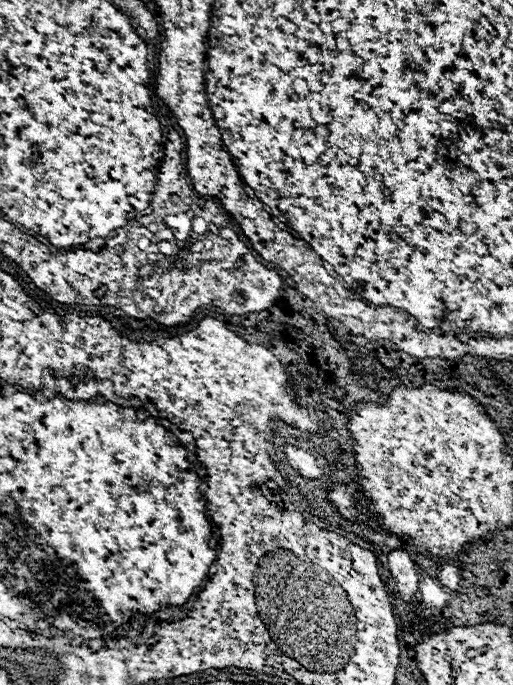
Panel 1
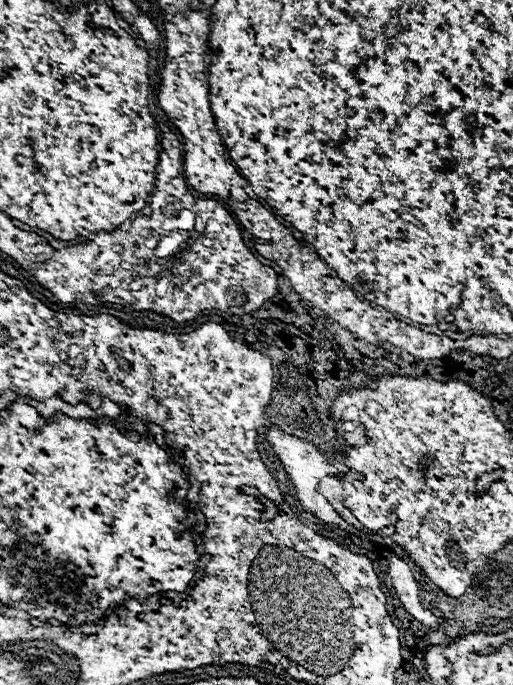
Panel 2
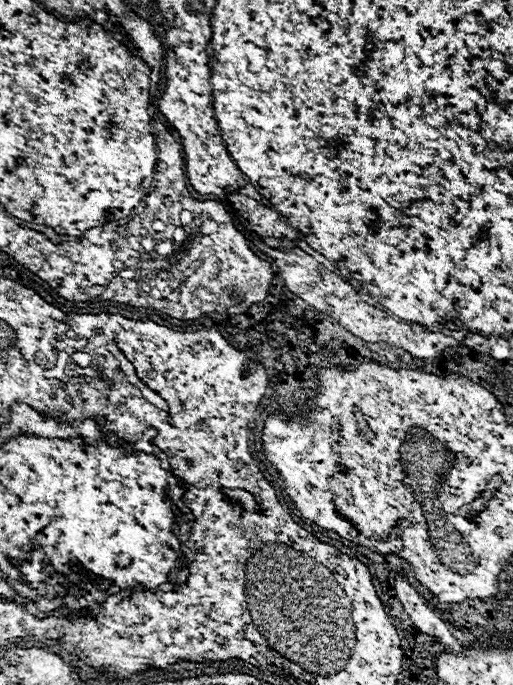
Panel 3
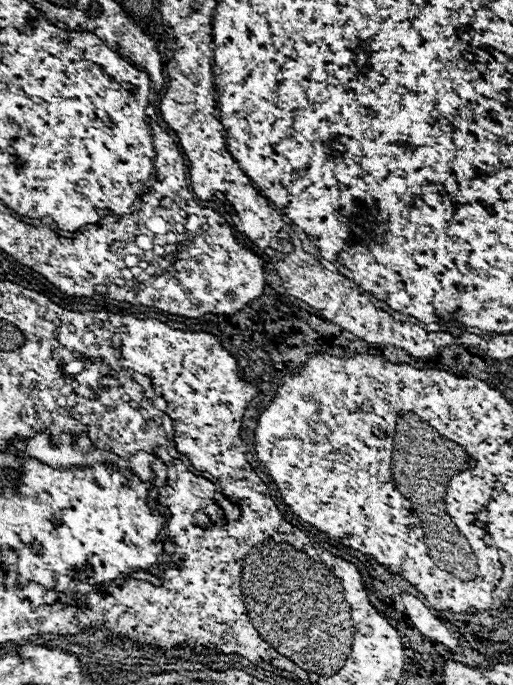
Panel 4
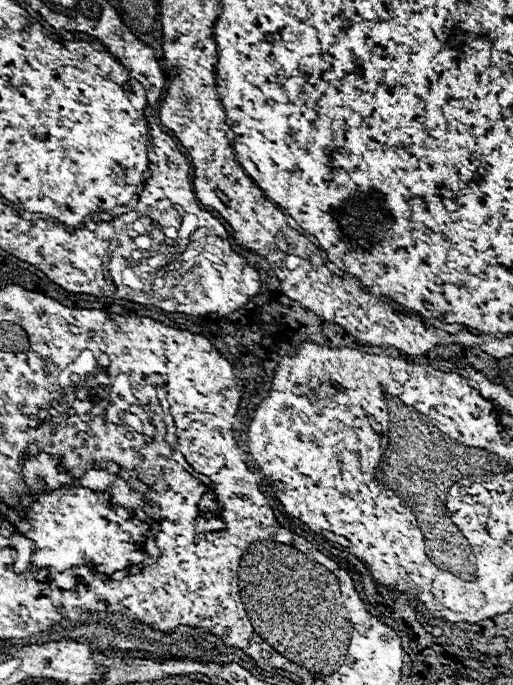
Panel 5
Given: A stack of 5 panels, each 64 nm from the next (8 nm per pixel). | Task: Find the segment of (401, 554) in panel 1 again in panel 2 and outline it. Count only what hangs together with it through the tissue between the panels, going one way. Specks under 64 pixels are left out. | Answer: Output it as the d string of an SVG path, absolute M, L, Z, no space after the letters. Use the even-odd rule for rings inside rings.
M398 556L390 558L390 576L392 576L392 584L394 584L394 590L396 590L396 596L404 604L406 612L412 614L426 628L438 630L440 622L430 610L426 610L420 604L420 586L414 580L414 574L412 574L410 566L402 558L398 558Z

